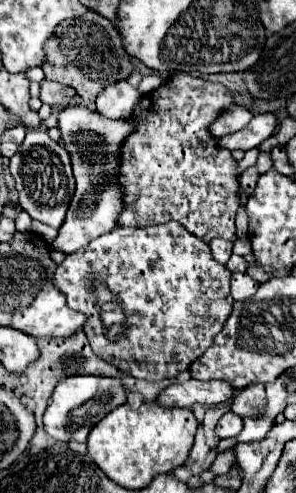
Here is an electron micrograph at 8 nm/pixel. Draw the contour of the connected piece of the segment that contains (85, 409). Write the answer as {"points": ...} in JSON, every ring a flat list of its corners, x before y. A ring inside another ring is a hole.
{"points":[[68,376,54,388,50,404,44,412,44,430,60,442,86,442,92,426,96,426,110,410,126,402,126,388,116,378,102,376]]}

